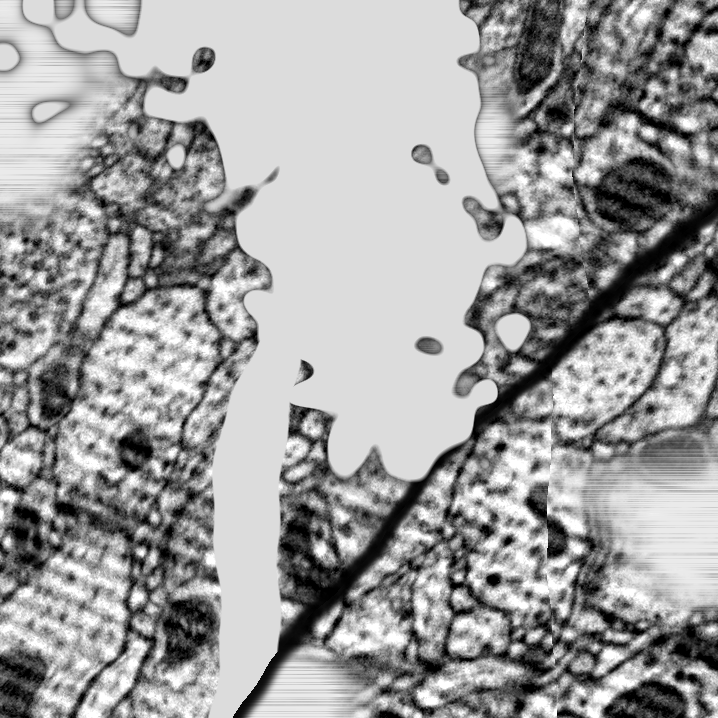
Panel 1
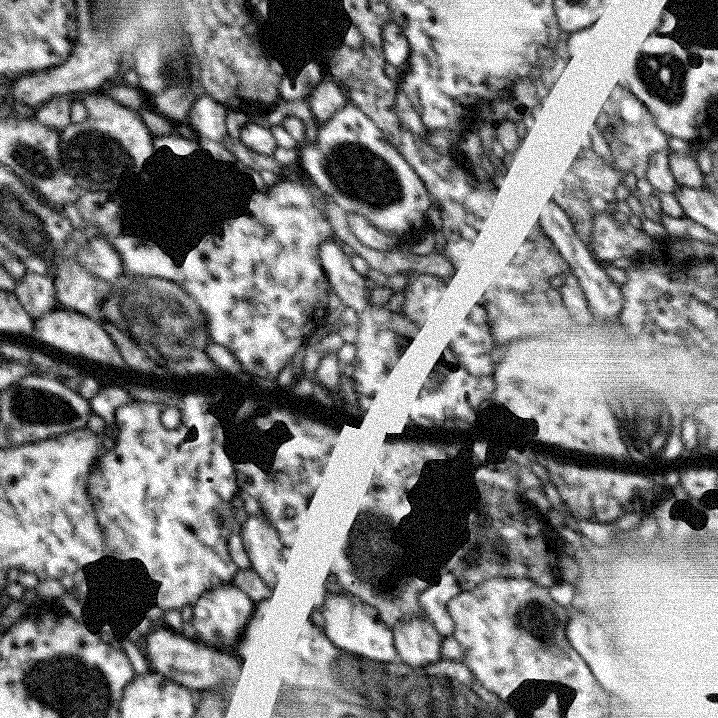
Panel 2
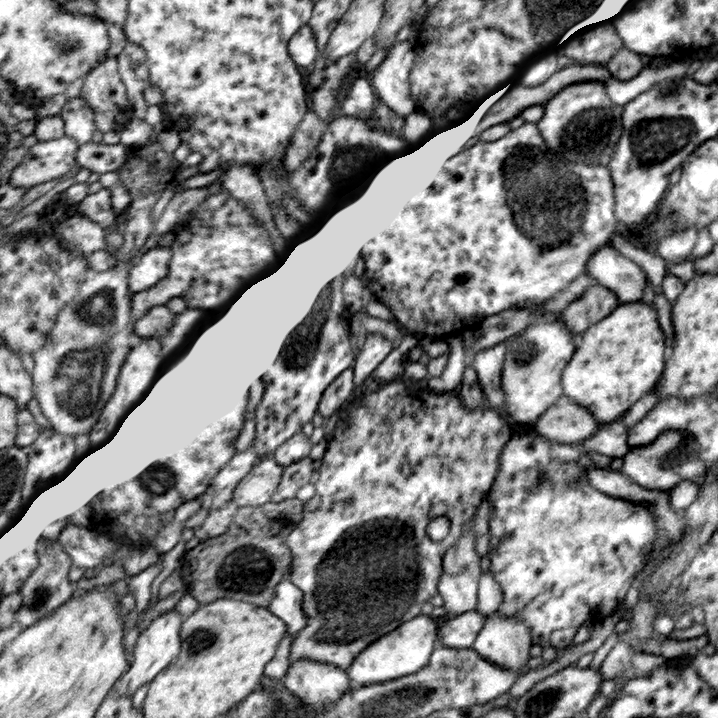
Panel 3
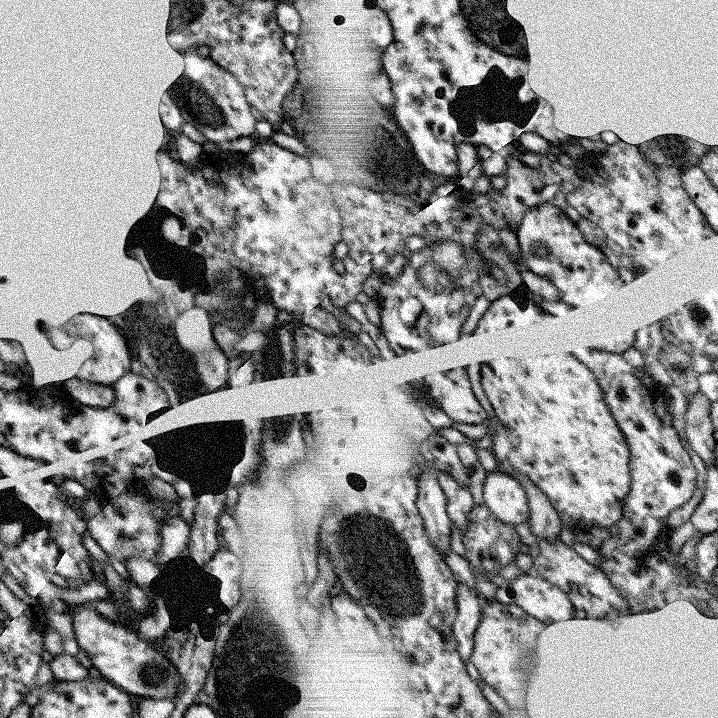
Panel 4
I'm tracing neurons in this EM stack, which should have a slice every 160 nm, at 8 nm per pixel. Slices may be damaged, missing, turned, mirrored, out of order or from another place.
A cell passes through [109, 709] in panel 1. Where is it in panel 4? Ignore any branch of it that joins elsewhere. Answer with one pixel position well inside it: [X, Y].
[545, 601]

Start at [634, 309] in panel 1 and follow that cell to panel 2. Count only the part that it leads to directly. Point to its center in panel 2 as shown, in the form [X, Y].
[37, 293]

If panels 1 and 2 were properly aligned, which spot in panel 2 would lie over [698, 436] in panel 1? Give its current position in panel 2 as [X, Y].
[4, 389]

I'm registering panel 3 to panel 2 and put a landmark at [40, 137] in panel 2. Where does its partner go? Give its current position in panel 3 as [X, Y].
[649, 119]

